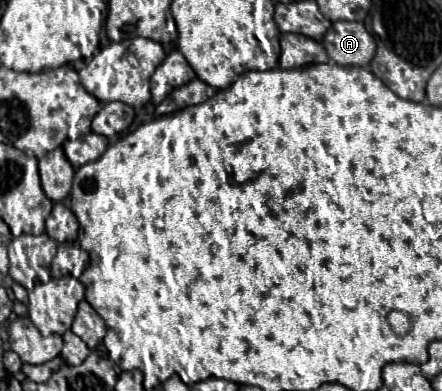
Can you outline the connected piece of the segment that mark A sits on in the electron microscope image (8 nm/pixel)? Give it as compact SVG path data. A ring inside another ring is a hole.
M334 21L322 45L338 65L368 67L376 53L376 39L358 21Z

